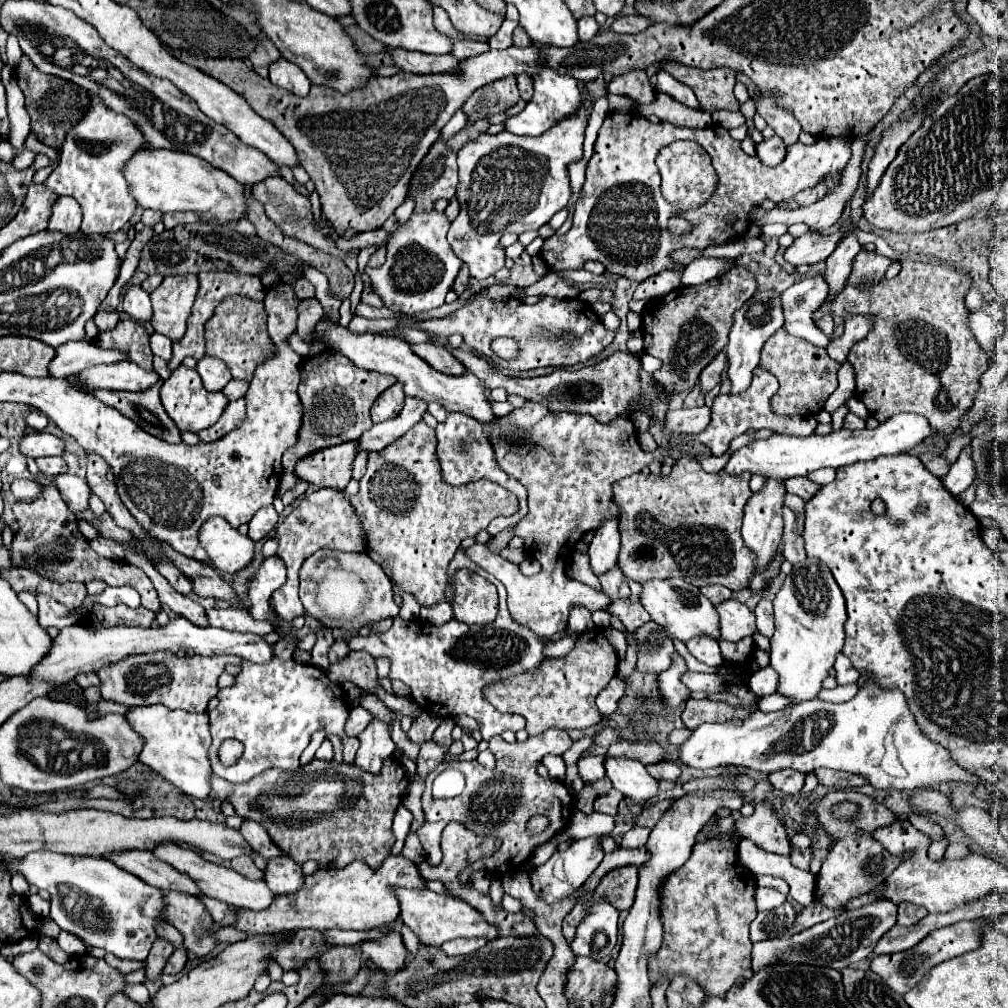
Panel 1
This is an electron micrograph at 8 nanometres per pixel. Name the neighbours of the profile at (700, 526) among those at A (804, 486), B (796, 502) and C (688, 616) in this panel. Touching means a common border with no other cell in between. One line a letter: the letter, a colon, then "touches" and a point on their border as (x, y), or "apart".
A: apart
B: apart
C: touches (675, 577)

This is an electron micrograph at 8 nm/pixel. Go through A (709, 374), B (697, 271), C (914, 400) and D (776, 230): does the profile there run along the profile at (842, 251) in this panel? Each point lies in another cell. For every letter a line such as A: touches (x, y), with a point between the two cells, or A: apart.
A: apart
B: apart
C: touches (828, 289)
D: apart

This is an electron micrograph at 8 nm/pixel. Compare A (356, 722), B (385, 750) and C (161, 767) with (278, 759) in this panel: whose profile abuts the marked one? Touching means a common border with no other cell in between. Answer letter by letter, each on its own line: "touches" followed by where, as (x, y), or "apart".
A: touches (344, 725)
B: touches (356, 749)
C: touches (210, 743)

